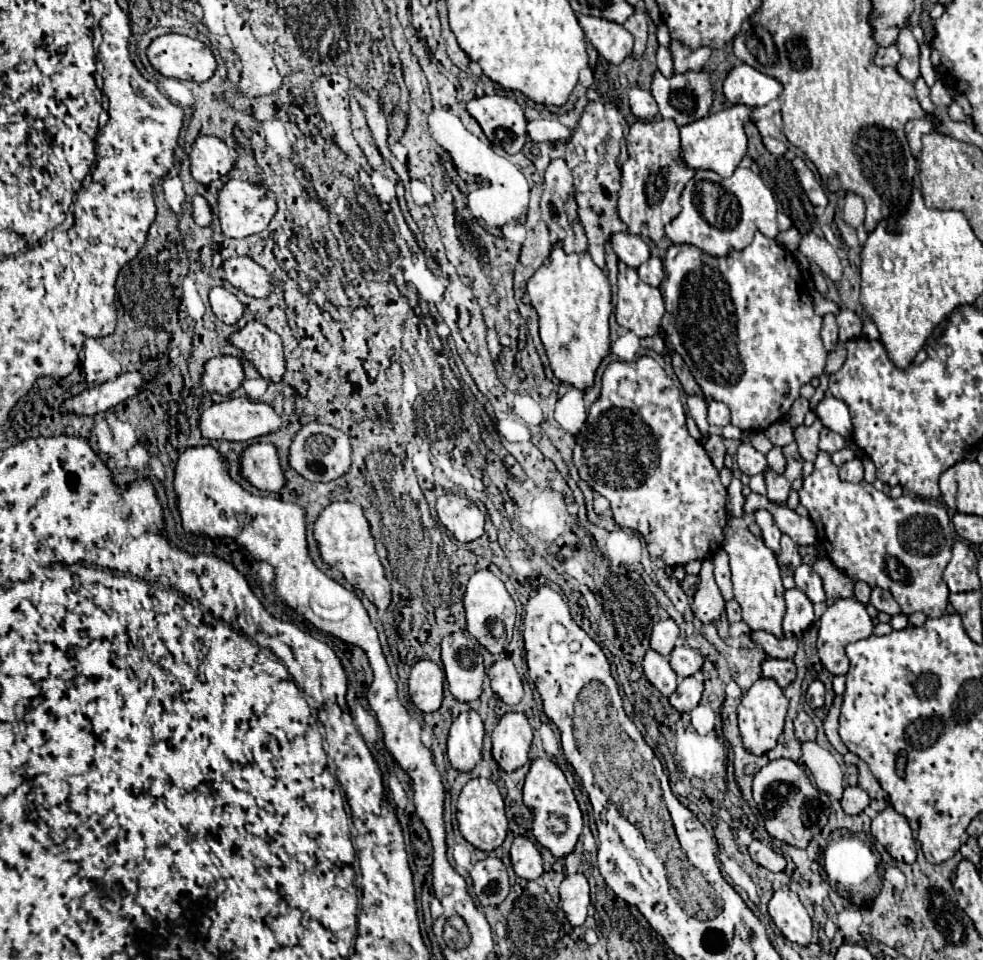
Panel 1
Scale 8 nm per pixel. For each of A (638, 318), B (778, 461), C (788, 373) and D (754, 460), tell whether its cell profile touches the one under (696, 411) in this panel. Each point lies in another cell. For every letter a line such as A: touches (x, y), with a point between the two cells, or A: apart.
A: apart
B: apart
C: touches (703, 396)
D: apart

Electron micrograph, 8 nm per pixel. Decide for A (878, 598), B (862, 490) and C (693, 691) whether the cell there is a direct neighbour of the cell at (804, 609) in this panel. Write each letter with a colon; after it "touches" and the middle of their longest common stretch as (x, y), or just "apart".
A: apart
B: apart
C: apart

